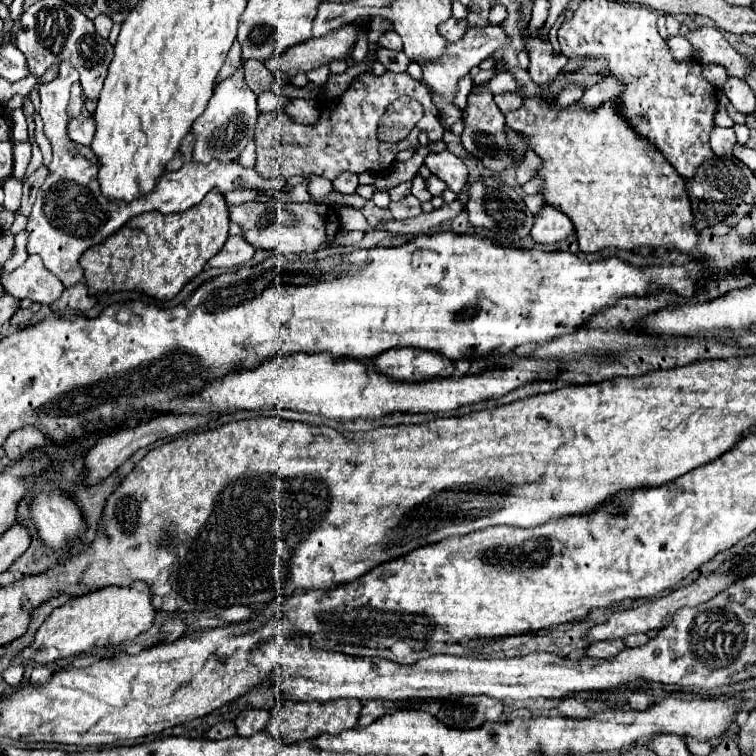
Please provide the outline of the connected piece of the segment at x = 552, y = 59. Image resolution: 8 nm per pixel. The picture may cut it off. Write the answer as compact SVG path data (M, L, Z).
M523 31L523 37L529 41L527 43L527 49L529 49L529 75L531 79L541 85L541 87L547 87L551 85L551 81L557 77L557 73L565 67L567 63L567 57L565 55L553 55L553 47L549 45L549 41L545 41L541 37L541 33L537 33L537 37L529 39L527 37L527 31Z

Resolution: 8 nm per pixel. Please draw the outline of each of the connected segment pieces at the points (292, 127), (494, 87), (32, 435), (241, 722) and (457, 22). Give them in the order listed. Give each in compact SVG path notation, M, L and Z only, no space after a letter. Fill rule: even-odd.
M365 71L351 83L351 87L341 97L337 97L335 101L327 101L327 99L319 101L319 105L321 105L321 121L315 125L307 125L307 127L289 119L289 115L283 109L259 115L259 121L255 127L255 135L257 135L255 169L261 173L262 177L266 179L279 177L280 167L281 175L285 179L293 175L319 175L319 177L333 181L343 171L381 173L393 163L393 157L397 151L421 147L419 131L425 131L429 141L439 141L445 131L441 127L439 109L431 101L429 87L413 79L409 73L385 71L385 75L377 77L371 71ZM401 95L409 95L417 99L423 105L425 113L421 121L413 127L409 137L405 137L399 143L385 143L377 137L377 125L387 105L393 103Z
M503 72L503 73L500 73L500 74L496 75L492 79L482 83L479 86L475 86L474 85L472 91L476 91L481 86L483 86L485 88L485 90L488 90L493 95L495 95L495 94L499 94L499 93L503 93L503 92L513 92L513 91L516 91L519 85L517 83L516 79L510 73Z
M25 427L11 433L3 449L11 461L19 461L25 455L31 455L31 451L41 449L45 443L47 443L47 437L43 435L43 431L37 431L35 427Z
M249 709L249 711L243 711L235 719L237 735L251 737L251 735L263 731L267 727L269 719L271 719L271 711L267 711L267 709Z
M449 19L447 23L443 23L443 37L449 39L449 43L455 43L459 39L463 39L465 31L469 29L471 25L467 23L467 19Z

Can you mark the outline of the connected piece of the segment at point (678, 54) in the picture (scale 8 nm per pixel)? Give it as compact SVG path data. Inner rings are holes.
M683 35L669 37L669 39L665 39L665 43L667 43L667 47L669 47L669 51L671 51L675 61L683 61L683 59L687 59L693 53L693 49L689 51L689 41Z

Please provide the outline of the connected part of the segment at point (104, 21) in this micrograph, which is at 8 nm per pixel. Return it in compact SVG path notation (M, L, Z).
M99 15L99 17L93 19L93 23L95 23L97 33L99 33L103 39L107 39L107 37L109 37L109 31L111 31L111 27L113 27L111 19L107 19L107 15Z

